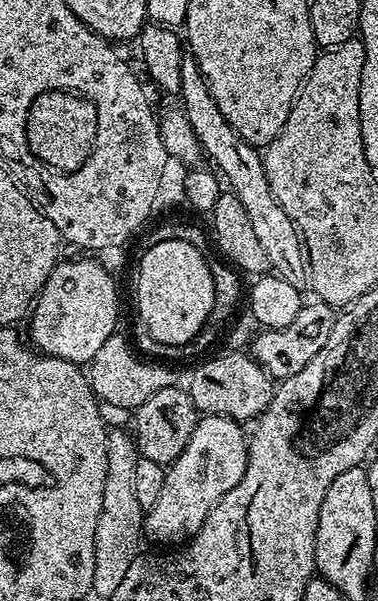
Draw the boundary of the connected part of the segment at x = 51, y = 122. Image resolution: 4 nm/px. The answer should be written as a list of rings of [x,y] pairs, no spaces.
[[[51,90],[35,97],[27,113],[27,146],[44,166],[57,173],[72,173],[92,154],[97,138],[97,109],[84,95]]]

